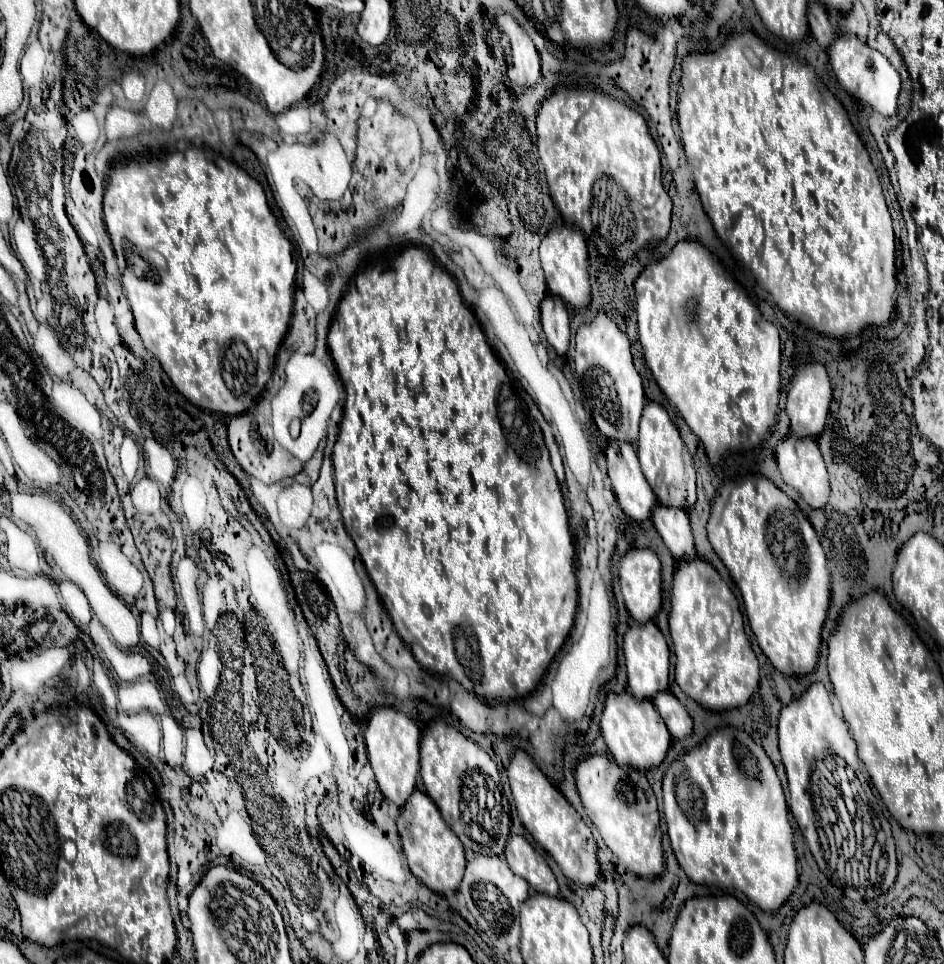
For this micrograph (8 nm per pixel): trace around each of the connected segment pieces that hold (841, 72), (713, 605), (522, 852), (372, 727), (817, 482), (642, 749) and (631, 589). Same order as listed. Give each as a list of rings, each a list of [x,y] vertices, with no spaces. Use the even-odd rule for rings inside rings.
[[[843,33],[839,35],[831,47],[827,49],[831,67],[837,75],[837,81],[845,91],[849,91],[853,97],[857,97],[861,103],[871,105],[881,115],[893,117],[897,113],[897,95],[899,95],[899,73],[893,69],[887,57],[883,57],[879,51],[871,49],[865,41],[861,41],[855,35]]]
[[[701,557],[677,561],[677,565],[675,565],[673,587],[671,587],[669,631],[671,631],[675,657],[677,657],[675,681],[685,695],[689,695],[701,707],[713,709],[713,711],[735,709],[749,701],[749,697],[753,695],[753,691],[759,685],[759,663],[757,663],[757,657],[745,635],[745,629],[743,629],[743,615],[739,611],[739,601],[733,595],[731,587],[729,587],[729,595],[727,595],[725,581],[717,573],[717,569],[713,565],[709,565],[707,561],[703,561]]]
[[[509,835],[509,841],[505,845],[505,859],[511,867],[511,871],[519,877],[523,877],[537,893],[545,895],[557,895],[557,879],[553,871],[549,869],[545,857],[533,849],[533,845],[521,837],[521,835]]]
[[[381,707],[381,709],[369,711],[363,735],[365,735],[369,763],[375,771],[375,779],[379,783],[381,793],[385,795],[387,801],[395,803],[397,807],[405,805],[405,801],[409,799],[417,783],[421,729],[395,707]]]
[[[787,435],[785,439],[781,439],[777,443],[777,463],[779,463],[779,471],[783,475],[783,481],[797,489],[803,499],[815,507],[815,509],[821,509],[827,499],[829,499],[829,481],[827,481],[827,469],[825,469],[825,461],[823,461],[823,455],[817,447],[817,441],[811,439],[811,437],[797,437],[797,435]]]
[[[631,693],[607,695],[603,717],[601,717],[601,733],[611,755],[619,761],[619,765],[631,765],[637,769],[649,769],[659,765],[665,759],[665,753],[671,745],[671,733],[667,731],[653,703],[649,699],[639,701]]]
[[[629,549],[619,563],[619,585],[631,617],[645,623],[661,607],[661,563],[651,549]]]

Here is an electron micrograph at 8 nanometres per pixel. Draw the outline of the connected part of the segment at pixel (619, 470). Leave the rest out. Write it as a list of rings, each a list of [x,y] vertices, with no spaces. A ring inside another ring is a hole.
[[[611,441],[605,451],[607,473],[621,509],[633,521],[647,521],[655,505],[655,493],[641,473],[637,451],[631,443]]]

